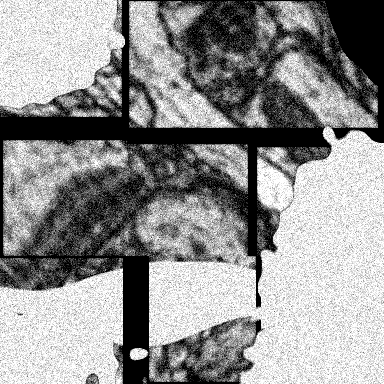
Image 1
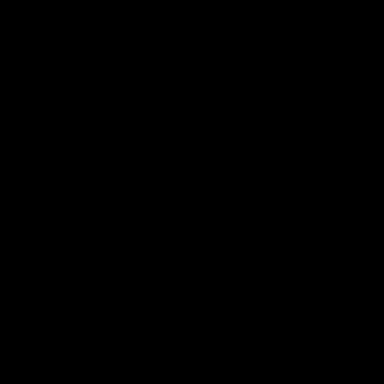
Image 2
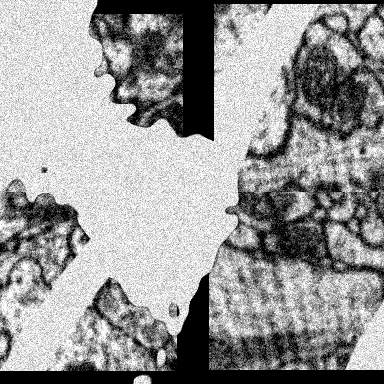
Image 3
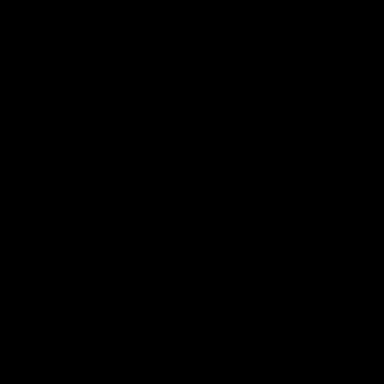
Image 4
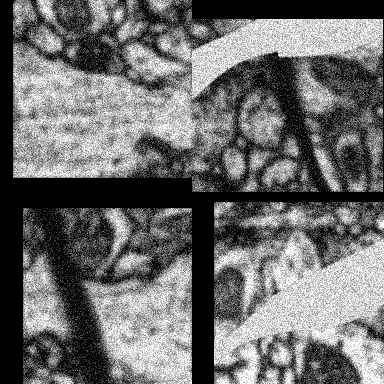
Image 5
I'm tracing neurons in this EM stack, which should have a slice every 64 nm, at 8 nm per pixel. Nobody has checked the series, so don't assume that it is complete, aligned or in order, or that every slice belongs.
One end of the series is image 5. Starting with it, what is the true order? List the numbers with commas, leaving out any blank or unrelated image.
5, 3, 1

